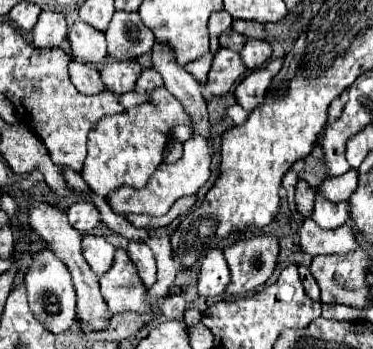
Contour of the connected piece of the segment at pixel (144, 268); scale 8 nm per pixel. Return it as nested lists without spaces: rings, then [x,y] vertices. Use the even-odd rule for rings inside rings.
[[[128,241],[128,255],[132,259],[132,263],[136,265],[144,285],[152,285],[156,281],[156,259],[154,253],[150,251],[150,247],[144,241]]]

